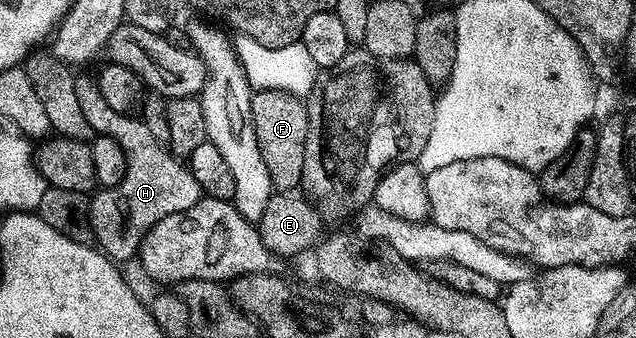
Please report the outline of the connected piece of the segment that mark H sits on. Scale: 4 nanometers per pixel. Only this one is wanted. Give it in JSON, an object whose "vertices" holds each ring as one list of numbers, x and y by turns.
{"vertices":[[87,78,78,79,77,100,81,103,85,120,91,122,92,131,117,140,125,152,125,180,116,186,100,189,89,202,91,227,98,249,116,263,124,264,138,255,147,233,158,222,193,208,204,193,197,180,193,180,190,169,165,148,164,143,157,141,143,121,135,116,113,112,113,108,99,98,98,85,92,79,91,82]]}

